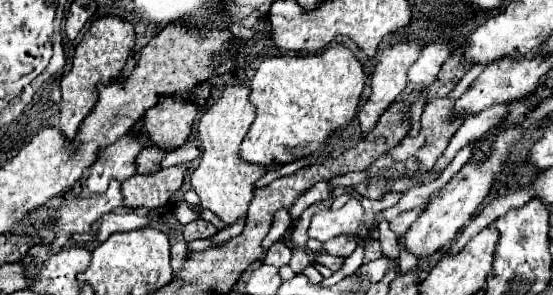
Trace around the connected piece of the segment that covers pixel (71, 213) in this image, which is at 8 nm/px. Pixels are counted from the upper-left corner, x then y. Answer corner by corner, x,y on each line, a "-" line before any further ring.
113,180
113,184
109,184
107,192
103,192
101,196
87,196
87,198
79,196
75,200
65,200
53,214
55,218
53,226
55,236
51,240
53,252
63,250
73,234
89,232
95,220
121,206
123,206
121,182
117,180

